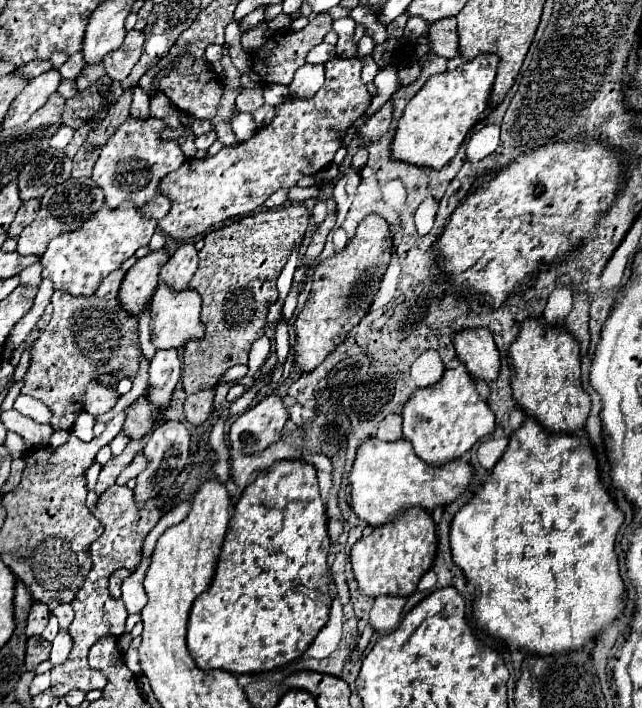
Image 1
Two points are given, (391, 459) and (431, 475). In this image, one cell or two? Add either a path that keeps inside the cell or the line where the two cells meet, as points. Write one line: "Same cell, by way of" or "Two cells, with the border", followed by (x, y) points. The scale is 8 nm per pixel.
Same cell, by way of (410, 468)

